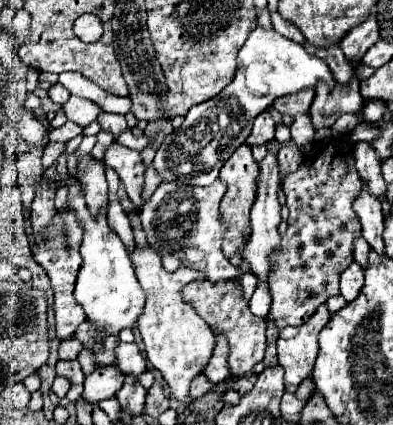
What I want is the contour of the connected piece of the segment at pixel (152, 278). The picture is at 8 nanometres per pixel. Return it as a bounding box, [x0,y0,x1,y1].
[132,245,216,405]

